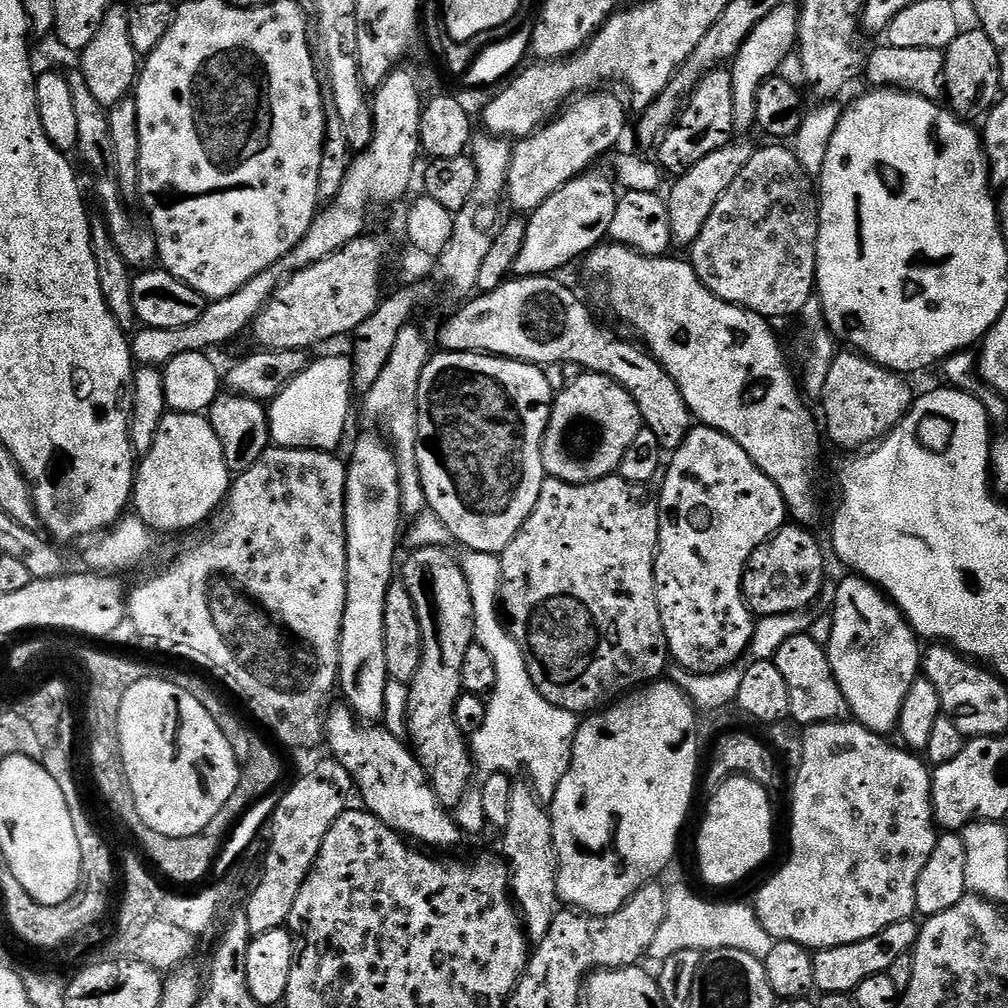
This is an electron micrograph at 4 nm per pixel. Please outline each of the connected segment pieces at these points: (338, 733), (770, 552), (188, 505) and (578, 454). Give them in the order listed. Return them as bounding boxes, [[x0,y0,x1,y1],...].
[[324,706,462,848],[744,522,826,617],[131,411,229,533],[542,371,642,484]]

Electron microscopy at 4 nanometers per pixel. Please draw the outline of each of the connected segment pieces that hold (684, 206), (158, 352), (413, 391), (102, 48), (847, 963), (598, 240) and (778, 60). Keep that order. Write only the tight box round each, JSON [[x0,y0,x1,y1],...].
[[666,138,757,249],[131,262,290,367],[363,322,430,518],[78,2,138,109],[812,919,917,994],[516,170,618,276],[730,2,800,134]]

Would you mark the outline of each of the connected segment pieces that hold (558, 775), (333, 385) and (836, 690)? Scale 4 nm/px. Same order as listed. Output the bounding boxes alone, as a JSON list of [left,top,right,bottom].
[[459,551,578,802],[268,355,352,452],[774,634,849,726]]

